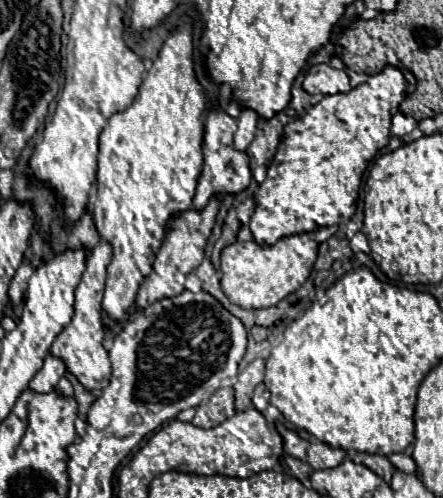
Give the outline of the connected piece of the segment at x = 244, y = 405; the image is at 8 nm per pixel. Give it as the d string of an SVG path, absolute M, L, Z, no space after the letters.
M257 358L247 368L237 376L235 382L235 410L247 410L251 404L251 396L257 384L261 384L265 378L265 360Z

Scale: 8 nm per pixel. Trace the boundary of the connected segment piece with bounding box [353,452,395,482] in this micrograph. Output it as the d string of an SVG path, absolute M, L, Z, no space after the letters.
M359 452L359 454L355 454L353 460L365 464L369 470L373 470L375 474L379 474L385 482L391 482L391 476L393 476L393 472L395 472L395 466L393 466L387 458L377 456L377 454L365 454L365 452Z

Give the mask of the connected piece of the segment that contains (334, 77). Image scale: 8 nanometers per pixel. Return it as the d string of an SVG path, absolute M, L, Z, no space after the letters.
M315 64L307 70L307 76L303 80L303 90L309 94L339 94L339 92L349 92L349 76L345 70L337 70L329 64Z

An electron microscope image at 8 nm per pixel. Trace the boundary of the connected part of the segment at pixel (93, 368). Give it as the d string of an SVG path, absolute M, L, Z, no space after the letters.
M101 240L93 250L87 260L87 268L83 272L83 278L75 290L75 316L69 326L61 330L61 334L55 338L51 346L51 354L63 358L67 370L77 376L77 380L87 388L87 390L103 390L109 384L111 378L111 362L109 354L103 346L105 342L105 326L103 326L103 288L105 288L105 268L111 262L111 244Z

